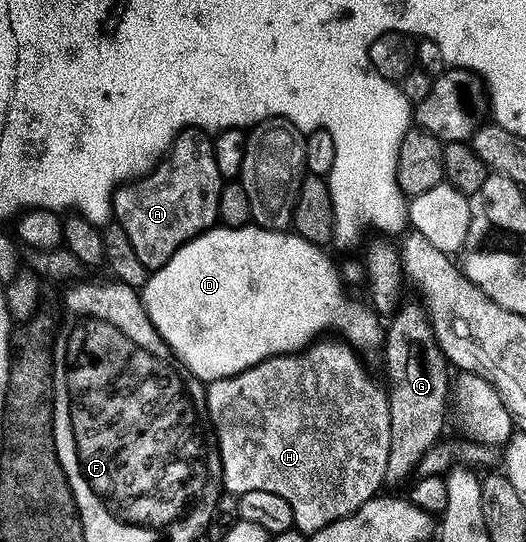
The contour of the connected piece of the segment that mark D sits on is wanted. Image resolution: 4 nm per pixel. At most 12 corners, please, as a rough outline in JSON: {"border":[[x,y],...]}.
{"border":[[209,228],[149,275],[144,308],[205,382],[327,328],[379,349],[321,245]]}

